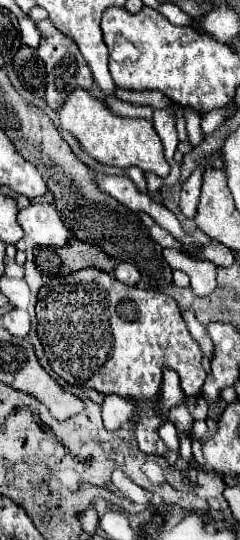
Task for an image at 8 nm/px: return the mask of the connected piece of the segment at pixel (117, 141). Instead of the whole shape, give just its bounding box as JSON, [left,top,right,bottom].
[58,90,170,178]

